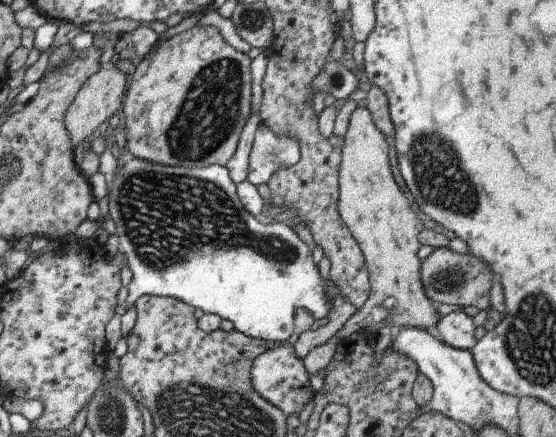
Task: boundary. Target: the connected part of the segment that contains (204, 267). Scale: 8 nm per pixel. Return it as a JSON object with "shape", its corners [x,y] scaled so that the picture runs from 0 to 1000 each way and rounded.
{"shape":[[[241,362],[227,371],[216,387],[210,387],[210,394],[201,405],[194,405],[192,423],[192,446],[196,446],[194,471],[198,476],[196,490],[205,508],[203,524],[209,526],[214,540],[212,572],[227,581],[230,595],[228,606],[236,618],[236,627],[239,627],[239,636],[228,654],[228,709],[225,719],[218,723],[218,767],[223,773],[230,771],[230,764],[245,741],[246,716],[241,696],[245,686],[257,675],[320,682],[342,696],[351,707],[360,705],[367,716],[390,716],[399,730],[419,737],[421,751],[441,762],[444,769],[473,776],[482,785],[498,778],[498,783],[505,783],[505,787],[516,787],[516,778],[520,778],[520,771],[527,764],[527,737],[531,737],[534,709],[550,705],[556,714],[563,716],[570,739],[577,741],[588,735],[592,707],[606,700],[619,682],[613,682],[613,673],[610,673],[612,680],[608,680],[599,696],[588,691],[585,650],[581,650],[574,618],[563,602],[559,563],[556,563],[550,551],[541,549],[527,522],[516,515],[516,508],[507,506],[498,513],[471,513],[466,508],[464,497],[451,492],[450,485],[433,469],[435,462],[424,442],[424,421],[412,403],[406,380],[376,378],[363,387],[331,387],[329,382],[304,384],[304,380],[286,380],[286,375],[275,375],[268,368]]]}

